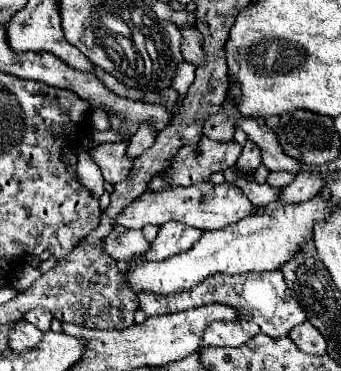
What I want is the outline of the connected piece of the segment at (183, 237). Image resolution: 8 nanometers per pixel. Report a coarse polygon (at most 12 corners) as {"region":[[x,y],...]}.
{"region":[[184,223],[160,227],[144,259],[146,261],[164,261],[184,253],[200,239],[200,229]]}

